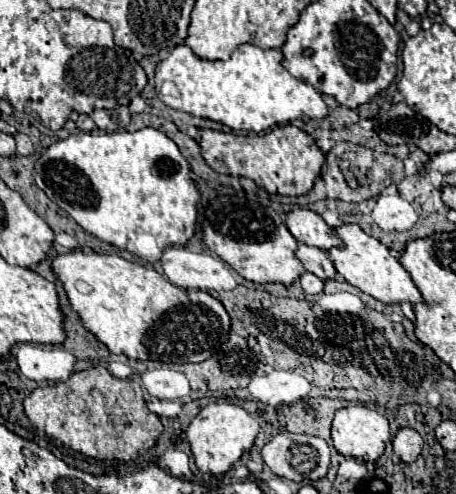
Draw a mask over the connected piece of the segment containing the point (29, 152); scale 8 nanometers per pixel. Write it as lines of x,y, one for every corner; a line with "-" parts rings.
17,134
17,136
15,136
15,142
17,142
17,150
19,150
21,156
33,156
33,154
35,154
35,146
33,146
33,142
29,140
29,136

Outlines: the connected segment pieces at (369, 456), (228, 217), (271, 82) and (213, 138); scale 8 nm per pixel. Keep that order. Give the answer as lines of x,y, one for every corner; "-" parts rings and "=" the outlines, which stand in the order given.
351,404
351,406
345,406
335,412
333,426
331,426
331,438
333,438
333,446
339,454
359,458
363,462
375,462
385,452
385,444
389,442
391,432
389,432
387,418
381,416
377,410
371,410
371,408
365,408
359,404
=
217,196
205,210
203,240
223,262
227,262
239,276
255,284
275,282
291,286
305,272
301,260
295,256
297,240
287,230
283,216
273,208
249,202
237,196
=
243,44
237,46
231,54
229,60
219,62
219,60
201,60
193,54
189,46
175,46
167,60
161,60
155,68
155,90
157,96
161,98
163,104
175,110
189,112
199,118
209,118
213,122
221,122
229,126
231,130
245,130
245,132
263,132
273,124
283,124
289,120
301,120
301,118
311,118
311,120
321,120
329,116
327,104
323,102
321,94
311,86
305,84
303,80
293,78
283,66
281,66
281,52
279,50
263,50
257,48
255,44
=
291,124
275,126
267,134
231,134
219,130
203,130
199,146
205,162
215,172
251,178
259,188
263,186
269,194
281,196
307,194
313,188
313,180
319,176
325,162
325,156
317,148
315,140

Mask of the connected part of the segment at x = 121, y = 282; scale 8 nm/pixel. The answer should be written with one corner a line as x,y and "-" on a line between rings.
81,250
61,254
53,260
53,272
63,282
73,310
83,320
85,328
91,330
97,340
101,340
113,354
123,354
135,360
159,360
173,364
203,362
219,350
221,344
229,338
231,318
225,306
207,292
201,290
183,290
173,286
153,268
123,260
109,254
87,254

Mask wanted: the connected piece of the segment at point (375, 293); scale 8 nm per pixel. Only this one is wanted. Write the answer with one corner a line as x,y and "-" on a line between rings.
345,224
337,228
337,234
341,236
341,240
345,242
345,248
331,248
329,256
337,268
337,272
355,288
359,288
361,292
373,296
375,300
383,302
383,304
401,304
401,302
409,302
409,304
419,304
423,300
421,292
417,290
417,286
413,284
409,272
401,266
401,262
397,258
391,256
389,248
383,246
379,240
367,236
361,228
357,228
357,224

